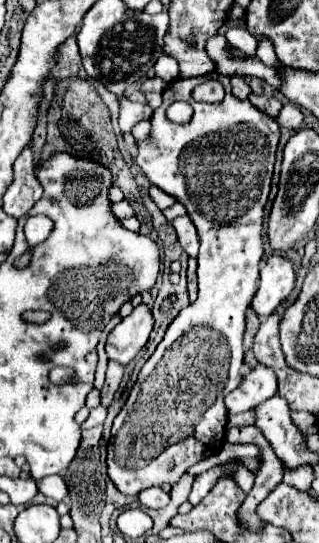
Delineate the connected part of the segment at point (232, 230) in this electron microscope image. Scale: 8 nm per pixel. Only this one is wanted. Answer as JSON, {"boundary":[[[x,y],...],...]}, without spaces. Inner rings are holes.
{"boundary":[[[208,73],[204,77],[176,79],[162,93],[162,105],[152,113],[152,129],[144,141],[136,141],[138,153],[134,163],[142,175],[158,189],[172,195],[182,203],[192,219],[198,241],[198,299],[184,307],[170,323],[164,339],[156,347],[154,355],[144,363],[136,385],[118,417],[114,419],[112,437],[108,445],[108,475],[124,495],[138,495],[148,487],[160,487],[162,483],[174,485],[188,467],[220,451],[226,433],[228,411],[224,397],[242,383],[242,337],[244,337],[244,313],[258,287],[260,259],[264,255],[262,223],[264,207],[270,195],[276,147],[280,141],[280,125],[276,119],[264,115],[250,101],[240,101],[230,93],[230,81],[226,75]],[[208,79],[216,79],[224,85],[226,97],[222,103],[198,103],[192,99],[192,89]],[[174,101],[186,101],[194,109],[194,117],[186,125],[178,125],[166,119],[164,111]]]}

